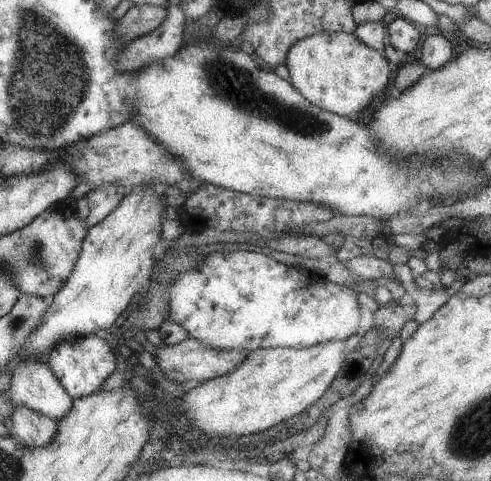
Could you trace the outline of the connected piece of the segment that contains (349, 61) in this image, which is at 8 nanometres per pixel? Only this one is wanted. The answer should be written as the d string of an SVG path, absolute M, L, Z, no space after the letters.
M321 33L293 44L285 59L290 85L312 105L358 121L390 84L392 70L382 51L365 46L353 33Z

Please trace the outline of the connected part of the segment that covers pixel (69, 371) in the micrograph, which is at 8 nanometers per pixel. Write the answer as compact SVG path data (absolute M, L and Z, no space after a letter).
M94 333L86 335L85 338L70 338L67 342L59 343L59 346L47 355L46 360L47 366L73 400L96 393L105 380L115 372L116 362L116 356L108 342Z

